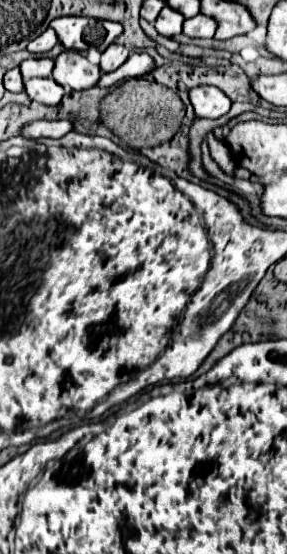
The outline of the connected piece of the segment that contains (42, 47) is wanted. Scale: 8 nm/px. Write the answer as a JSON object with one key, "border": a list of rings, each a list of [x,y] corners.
{"border":[[[47,29],[45,33],[41,33],[37,39],[33,39],[29,45],[27,45],[27,51],[31,53],[47,53],[51,51],[55,45],[57,45],[57,35],[53,29]]]}

